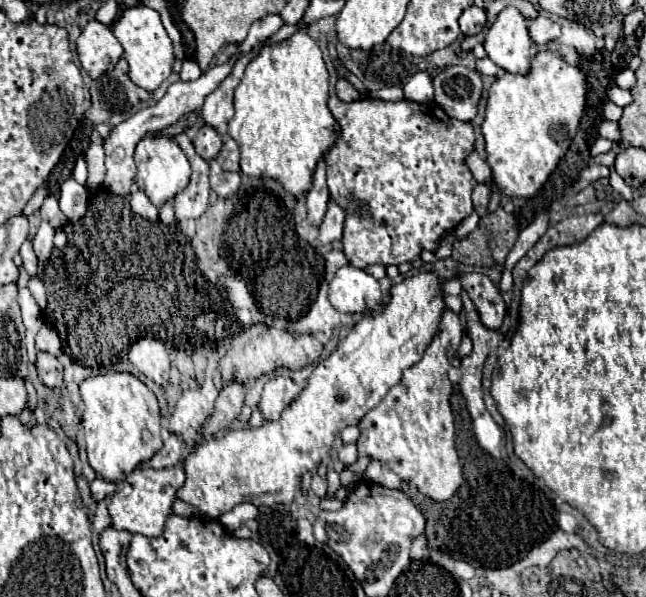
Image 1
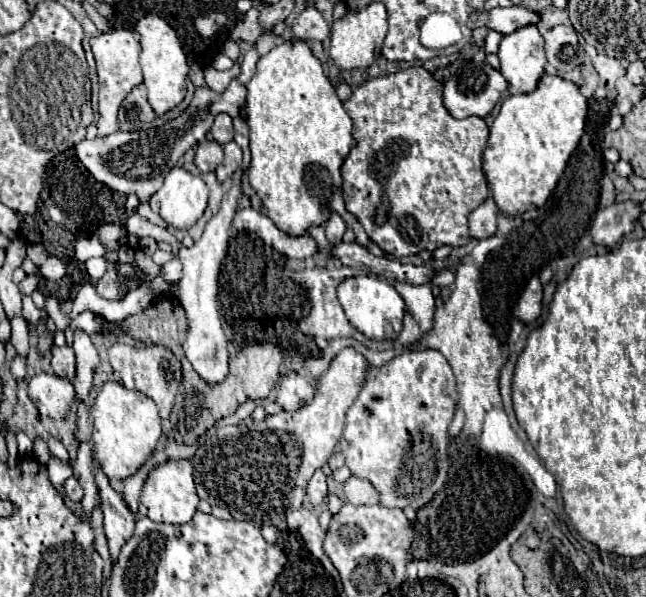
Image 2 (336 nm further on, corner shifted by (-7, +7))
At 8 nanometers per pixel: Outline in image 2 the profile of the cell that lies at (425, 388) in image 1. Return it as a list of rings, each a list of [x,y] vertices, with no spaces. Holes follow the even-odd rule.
[[[407,350],[371,372],[361,386],[355,404],[347,412],[347,426],[341,436],[341,452],[347,468],[363,480],[369,480],[379,494],[379,504],[387,508],[411,506],[419,510],[443,488],[449,470],[447,428],[457,404],[455,376],[449,362],[437,350]]]

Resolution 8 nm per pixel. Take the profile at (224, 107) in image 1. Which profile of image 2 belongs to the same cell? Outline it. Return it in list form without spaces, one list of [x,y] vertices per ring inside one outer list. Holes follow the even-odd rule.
[[[217,114],[213,128],[211,128],[211,138],[215,142],[219,142],[221,146],[233,140],[233,124],[231,124],[231,116],[229,114]]]

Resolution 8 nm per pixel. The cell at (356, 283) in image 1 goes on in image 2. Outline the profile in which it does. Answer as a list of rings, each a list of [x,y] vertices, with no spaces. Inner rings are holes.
[[[353,276],[339,284],[337,296],[351,326],[357,328],[363,336],[373,340],[395,340],[401,334],[405,306],[403,298],[389,282],[379,280],[377,276]]]

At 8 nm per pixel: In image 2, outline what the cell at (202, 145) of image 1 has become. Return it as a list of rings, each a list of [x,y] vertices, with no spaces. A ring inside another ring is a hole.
[[[211,138],[199,142],[195,150],[195,166],[201,172],[215,172],[215,168],[223,162],[223,146]]]

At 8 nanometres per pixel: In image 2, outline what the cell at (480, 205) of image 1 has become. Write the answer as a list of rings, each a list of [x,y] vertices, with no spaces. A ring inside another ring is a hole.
[[[487,198],[477,210],[469,214],[469,234],[475,240],[491,238],[497,230],[497,206],[493,198]]]

